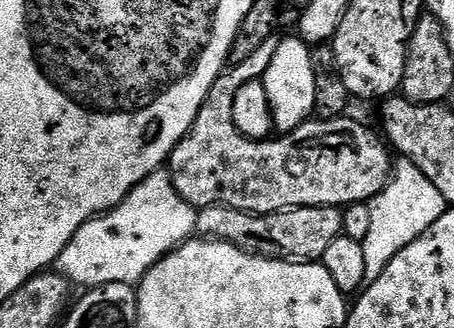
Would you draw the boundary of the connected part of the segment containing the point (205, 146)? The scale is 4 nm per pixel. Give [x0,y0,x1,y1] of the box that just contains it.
[169,36,393,214]

